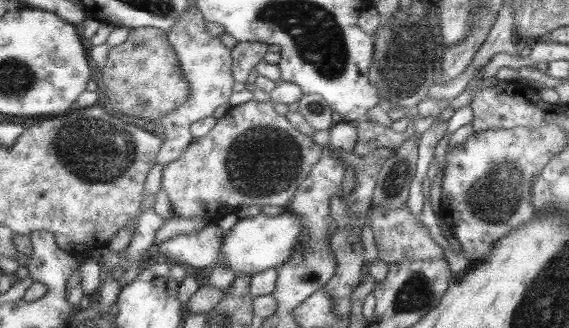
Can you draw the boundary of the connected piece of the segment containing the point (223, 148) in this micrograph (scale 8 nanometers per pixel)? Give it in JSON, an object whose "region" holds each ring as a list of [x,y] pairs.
{"region":[[[248,101],[242,105],[233,107],[225,117],[218,120],[214,127],[201,138],[196,138],[191,144],[190,147],[182,154],[180,159],[173,161],[173,163],[168,164],[168,166],[163,167],[163,177],[162,177],[162,188],[165,191],[167,201],[169,206],[175,209],[180,217],[207,217],[210,219],[210,223],[218,223],[218,219],[224,219],[228,213],[237,213],[237,210],[241,207],[248,207],[249,205],[257,205],[258,207],[266,207],[266,205],[278,205],[283,208],[286,208],[289,203],[292,201],[292,198],[295,197],[295,193],[299,190],[299,187],[302,186],[304,180],[308,178],[308,175],[311,174],[312,169],[316,166],[316,163],[319,163],[320,156],[322,155],[322,147],[318,143],[314,142],[312,136],[305,135],[298,131],[296,127],[290,125],[290,121],[286,119],[284,115],[278,115],[274,111],[271,103],[260,103],[260,101]]]}

